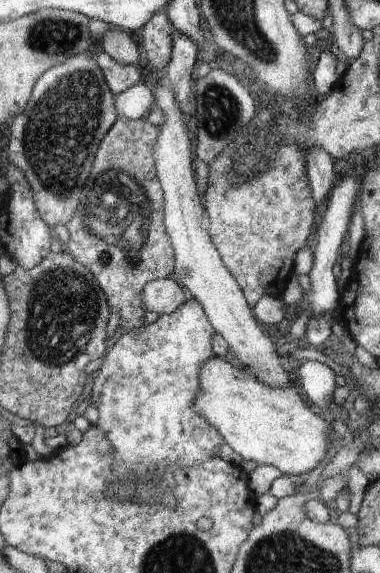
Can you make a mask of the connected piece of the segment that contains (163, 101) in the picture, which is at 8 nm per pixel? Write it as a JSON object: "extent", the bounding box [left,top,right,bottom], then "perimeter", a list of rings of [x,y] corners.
{"extent":[154,82,292,389],"perimeter":[[[163,82],[158,84],[154,91],[155,107],[158,107],[164,113],[164,123],[158,126],[158,139],[154,145],[154,161],[156,163],[156,175],[161,183],[164,197],[164,227],[170,237],[172,249],[174,249],[174,271],[172,278],[176,280],[183,288],[186,289],[189,297],[198,300],[202,305],[210,325],[214,326],[215,333],[220,334],[228,343],[232,357],[236,357],[236,364],[246,370],[250,375],[254,375],[260,383],[268,385],[272,389],[286,389],[292,387],[288,381],[288,375],[280,358],[277,354],[277,347],[272,343],[269,337],[258,326],[255,320],[253,310],[248,305],[242,290],[236,279],[228,273],[228,268],[216,251],[216,247],[210,239],[209,230],[202,227],[204,219],[204,207],[200,204],[198,181],[194,172],[194,157],[192,155],[192,145],[190,145],[190,131],[187,129],[187,119],[182,117],[182,111],[176,103],[176,97],[172,95],[172,90],[163,86]]]}

